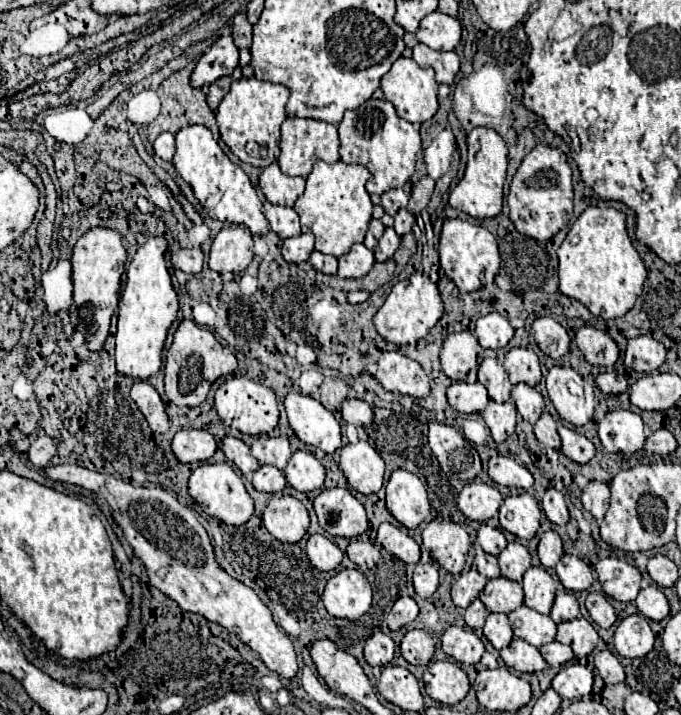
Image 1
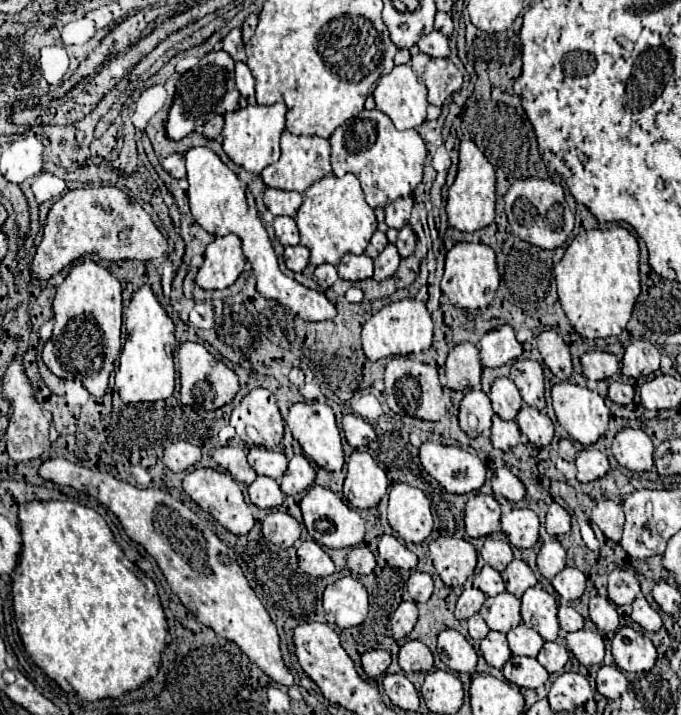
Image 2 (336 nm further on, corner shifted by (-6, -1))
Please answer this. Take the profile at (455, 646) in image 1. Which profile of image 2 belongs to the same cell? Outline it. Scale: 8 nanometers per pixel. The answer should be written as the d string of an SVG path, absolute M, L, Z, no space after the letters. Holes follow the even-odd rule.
M442 631L438 635L438 655L442 659L442 663L458 673L474 673L476 669L476 651L474 647L468 643L468 639L456 631Z

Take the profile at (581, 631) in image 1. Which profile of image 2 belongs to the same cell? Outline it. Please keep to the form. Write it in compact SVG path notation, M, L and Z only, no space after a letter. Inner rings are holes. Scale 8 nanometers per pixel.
M574 631L574 633L566 633L564 635L566 647L574 653L574 657L582 663L582 665L600 665L604 659L604 641L600 637L600 633L592 633L592 631Z

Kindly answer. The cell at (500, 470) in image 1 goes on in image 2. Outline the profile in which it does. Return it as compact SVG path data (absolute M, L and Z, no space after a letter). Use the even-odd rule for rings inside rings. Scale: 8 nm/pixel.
M500 467L494 471L492 489L494 489L494 495L502 495L508 501L520 501L526 495L524 483L508 467Z

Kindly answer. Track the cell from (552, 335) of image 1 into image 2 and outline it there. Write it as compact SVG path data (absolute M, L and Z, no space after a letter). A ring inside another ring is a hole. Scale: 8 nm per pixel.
M542 331L536 337L538 351L544 359L544 363L550 367L550 371L558 379L568 379L572 375L572 357L568 345L562 341L562 337L556 331Z

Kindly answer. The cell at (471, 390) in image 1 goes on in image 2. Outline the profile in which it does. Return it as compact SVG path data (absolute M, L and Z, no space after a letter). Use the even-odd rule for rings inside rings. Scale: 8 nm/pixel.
M470 391L460 401L460 413L458 413L460 427L470 437L478 437L484 431L488 431L492 415L494 415L494 409L484 391Z

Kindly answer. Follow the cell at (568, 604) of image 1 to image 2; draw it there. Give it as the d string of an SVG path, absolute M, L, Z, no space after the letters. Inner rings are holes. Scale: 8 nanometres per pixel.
M562 603L560 605L560 609L558 609L558 621L560 621L560 627L562 627L562 631L578 631L578 629L582 629L582 625L584 625L584 619L582 619L582 615L574 609L574 607L570 607L570 605L566 605L566 603Z

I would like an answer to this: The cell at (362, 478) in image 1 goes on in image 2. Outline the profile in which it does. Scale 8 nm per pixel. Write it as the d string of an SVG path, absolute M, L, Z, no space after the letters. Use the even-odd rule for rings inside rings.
M354 449L348 463L348 473L344 479L344 501L356 509L370 509L380 503L388 489L388 479L384 469L366 453Z

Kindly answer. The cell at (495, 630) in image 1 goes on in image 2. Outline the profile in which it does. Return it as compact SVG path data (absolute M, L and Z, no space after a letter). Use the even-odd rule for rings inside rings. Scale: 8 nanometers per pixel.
M490 631L480 643L480 651L482 651L486 663L492 667L498 667L498 669L502 669L512 657L512 651L506 641L506 633L500 633L500 631Z

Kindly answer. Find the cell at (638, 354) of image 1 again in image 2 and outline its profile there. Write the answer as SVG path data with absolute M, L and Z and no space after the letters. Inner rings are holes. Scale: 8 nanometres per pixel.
M634 341L626 347L622 373L634 379L648 377L660 369L660 351L648 341Z

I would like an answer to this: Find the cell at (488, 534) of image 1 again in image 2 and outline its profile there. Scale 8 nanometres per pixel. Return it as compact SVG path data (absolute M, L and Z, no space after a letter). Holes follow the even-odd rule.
M486 539L480 555L496 571L504 571L508 567L508 563L514 559L510 543L508 541L500 541L500 539Z

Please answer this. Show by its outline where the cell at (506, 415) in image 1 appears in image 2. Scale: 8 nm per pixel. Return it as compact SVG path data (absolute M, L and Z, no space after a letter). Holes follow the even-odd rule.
M494 415L492 417L492 435L490 435L490 439L492 439L492 445L496 449L506 451L506 449L512 449L520 443L520 429L514 421L504 421L498 415Z

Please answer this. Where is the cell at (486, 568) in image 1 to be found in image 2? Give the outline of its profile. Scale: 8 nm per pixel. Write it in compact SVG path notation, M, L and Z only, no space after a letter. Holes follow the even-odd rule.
M484 565L484 569L476 575L474 583L476 583L476 587L482 589L484 595L488 595L488 597L494 597L494 595L498 595L498 593L502 593L502 591L506 589L506 587L504 587L504 581L502 581L502 575L500 575L496 569L488 567L488 565Z

